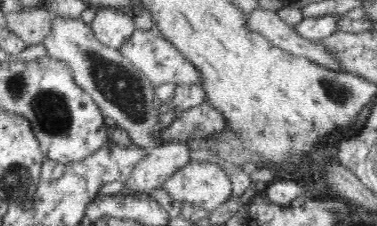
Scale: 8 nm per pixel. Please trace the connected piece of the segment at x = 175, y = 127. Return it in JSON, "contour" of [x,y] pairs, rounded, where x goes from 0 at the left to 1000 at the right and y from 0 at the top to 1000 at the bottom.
{"contour":[[[541,447],[531,469],[501,478],[469,504],[464,531],[438,571],[427,575],[427,619],[456,624],[499,611],[536,611],[562,602],[599,566],[602,535],[581,487],[554,451]]]}

